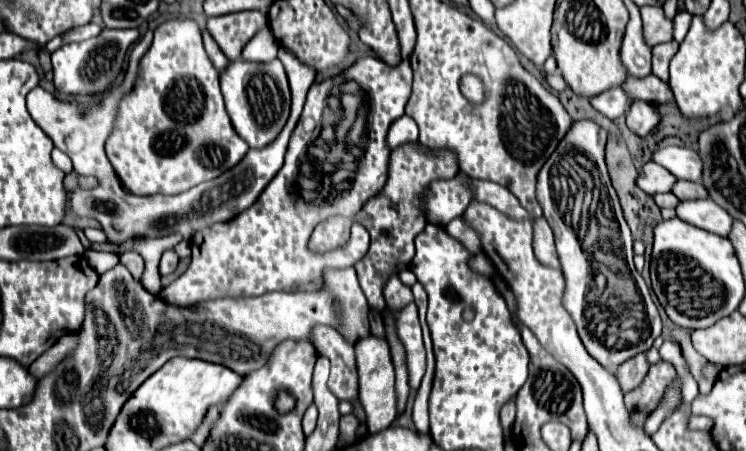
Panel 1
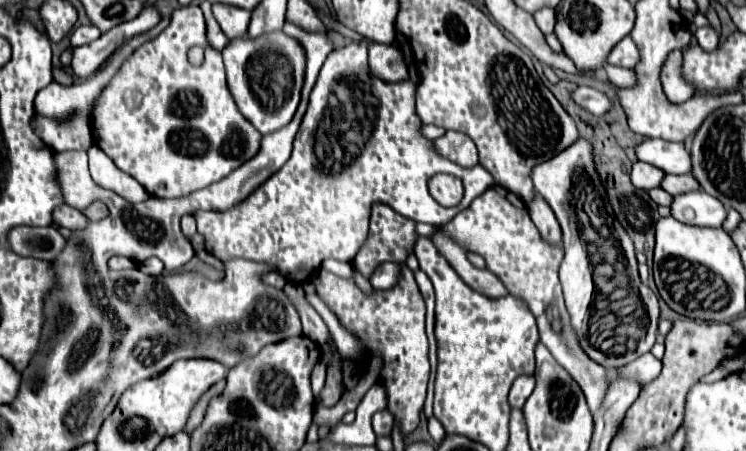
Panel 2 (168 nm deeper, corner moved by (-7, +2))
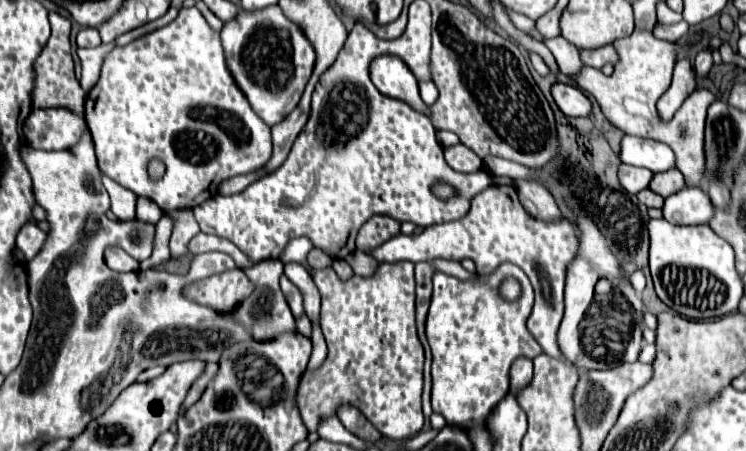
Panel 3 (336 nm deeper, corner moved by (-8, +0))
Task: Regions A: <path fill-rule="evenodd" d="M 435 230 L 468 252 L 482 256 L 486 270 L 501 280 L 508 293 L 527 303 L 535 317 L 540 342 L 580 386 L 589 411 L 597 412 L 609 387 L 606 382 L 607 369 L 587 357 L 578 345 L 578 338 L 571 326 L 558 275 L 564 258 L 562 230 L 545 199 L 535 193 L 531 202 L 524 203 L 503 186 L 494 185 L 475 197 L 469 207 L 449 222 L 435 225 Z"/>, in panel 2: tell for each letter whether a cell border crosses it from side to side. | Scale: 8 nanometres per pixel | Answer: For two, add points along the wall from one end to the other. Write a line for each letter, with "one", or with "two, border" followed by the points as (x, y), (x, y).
A: two, border (526, 203), (525, 207), (528, 216), (540, 235), (547, 241), (561, 243)

